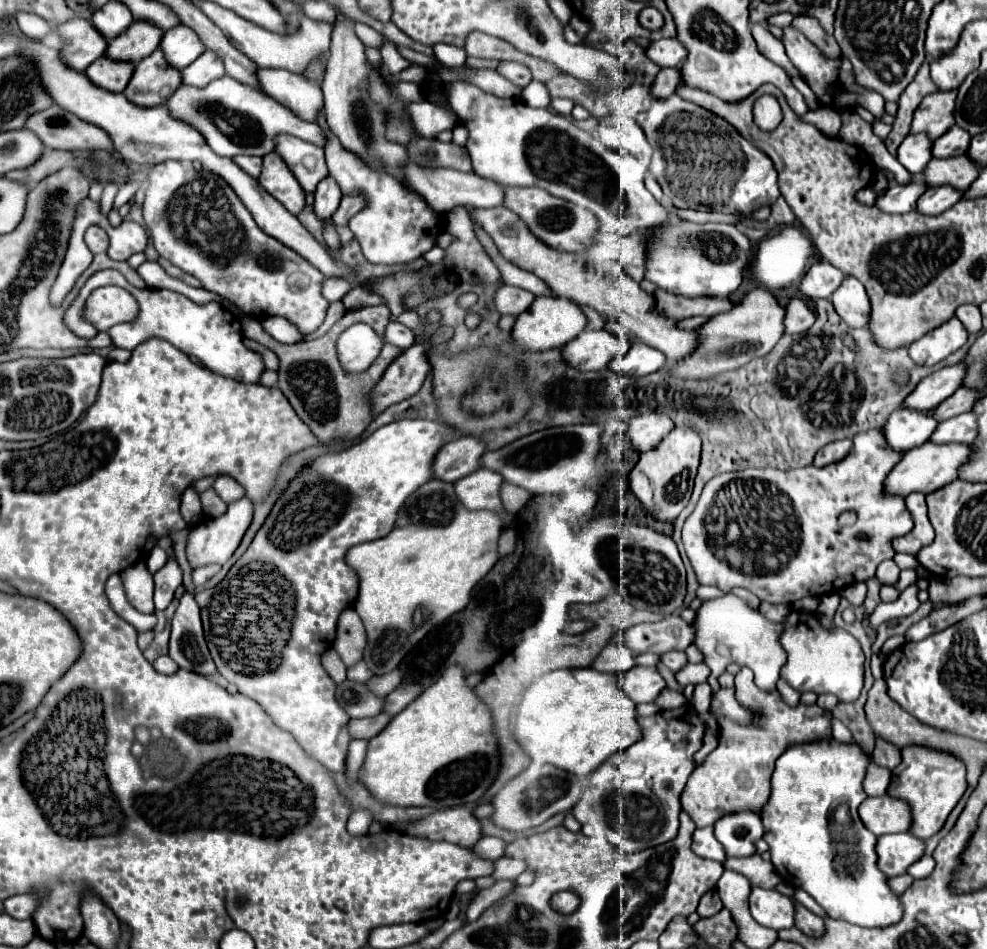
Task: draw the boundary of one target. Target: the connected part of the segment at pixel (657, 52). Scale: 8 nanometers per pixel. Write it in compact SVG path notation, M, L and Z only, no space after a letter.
M668 38L668 40L656 40L648 46L646 50L648 58L652 62L656 62L662 68L670 68L670 66L680 66L686 60L686 48L676 40L676 38Z

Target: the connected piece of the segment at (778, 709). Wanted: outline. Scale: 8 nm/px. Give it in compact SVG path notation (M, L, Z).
M742 668L736 674L734 692L736 700L754 714L754 722L744 726L724 716L718 718L718 748L712 750L704 764L692 772L680 798L682 808L692 816L698 828L714 826L720 818L732 812L754 810L756 814L762 814L766 800L770 800L770 776L774 772L774 762L786 750L786 746L832 738L830 710L822 710L816 704L788 706L778 690L758 690L752 678L752 670L748 668Z

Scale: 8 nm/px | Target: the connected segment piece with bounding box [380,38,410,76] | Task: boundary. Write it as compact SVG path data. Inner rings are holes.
M384 38L382 48L380 48L380 54L382 54L382 60L384 60L384 68L390 74L394 74L394 76L398 76L404 68L410 66L410 62L406 58L402 58L400 52L396 50L396 44L392 40L388 40L388 38Z

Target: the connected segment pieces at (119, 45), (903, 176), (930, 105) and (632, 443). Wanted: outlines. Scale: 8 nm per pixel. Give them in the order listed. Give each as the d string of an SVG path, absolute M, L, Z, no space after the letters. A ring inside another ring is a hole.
M132 22L128 30L110 40L106 56L114 60L140 62L160 46L162 34L164 32L158 30L158 26L150 26L150 22Z
M844 110L842 112L840 136L846 138L846 142L850 142L850 144L860 146L874 160L876 166L892 170L898 184L910 182L910 172L896 160L896 156L892 156L886 150L884 142L872 132L872 126L868 122L864 122L854 110Z
M956 88L954 90L938 90L930 96L926 96L920 106L914 112L912 120L912 134L926 132L930 140L940 138L948 128L952 128L954 122L954 98L958 96Z
M646 412L630 420L630 430L618 442L624 450L636 448L640 452L652 450L662 442L662 438L674 428L674 420L668 414L660 412Z

